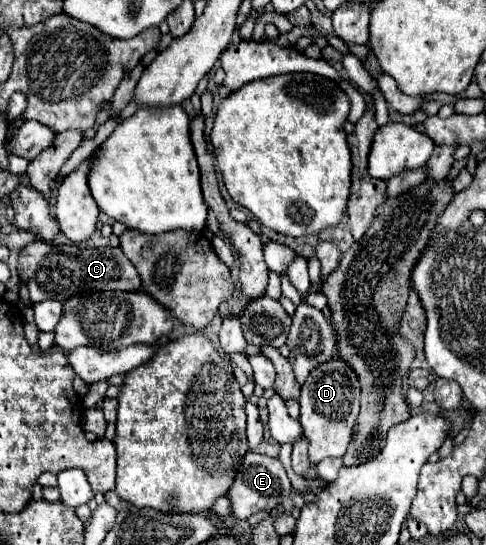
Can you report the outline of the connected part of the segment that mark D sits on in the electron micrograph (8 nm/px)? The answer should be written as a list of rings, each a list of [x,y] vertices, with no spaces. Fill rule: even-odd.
[[[333,358],[317,370],[313,370],[301,392],[301,416],[299,422],[303,426],[303,434],[309,440],[309,462],[319,464],[323,458],[341,458],[351,442],[351,432],[359,414],[359,382],[353,370],[341,362],[341,358]]]

